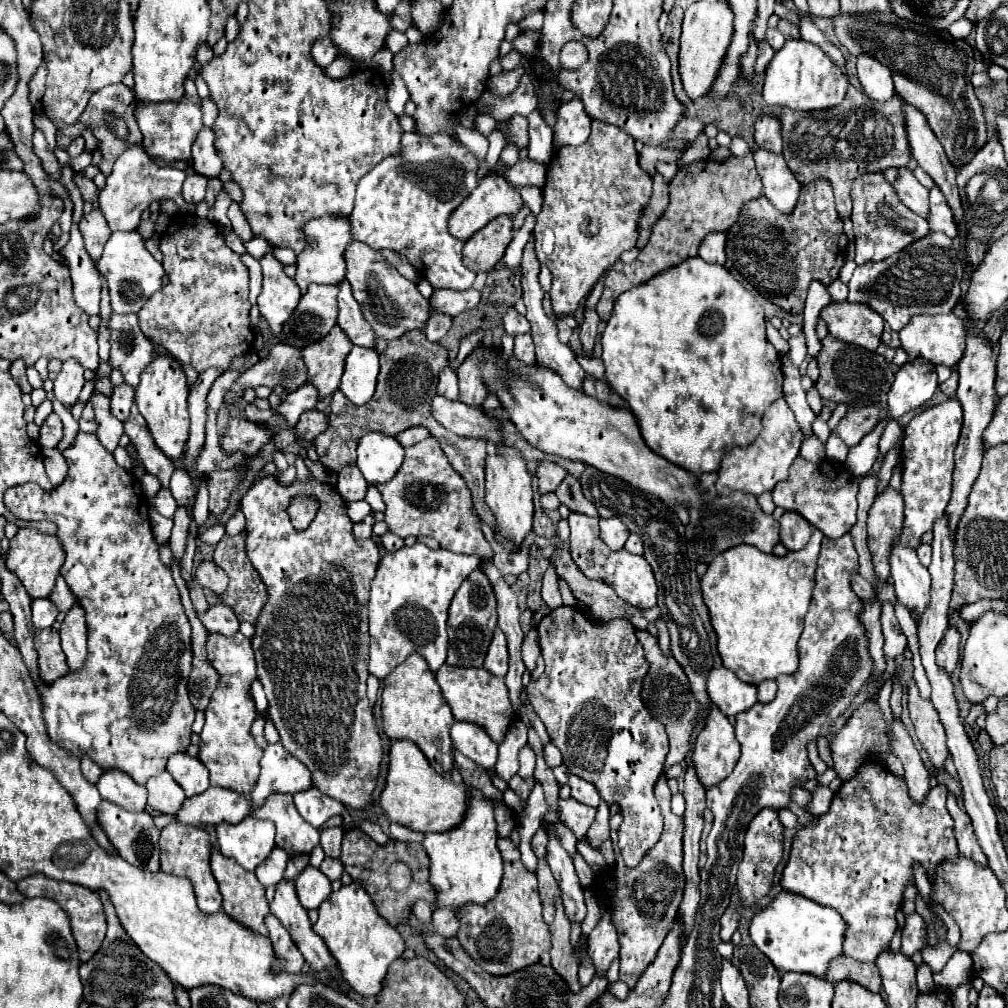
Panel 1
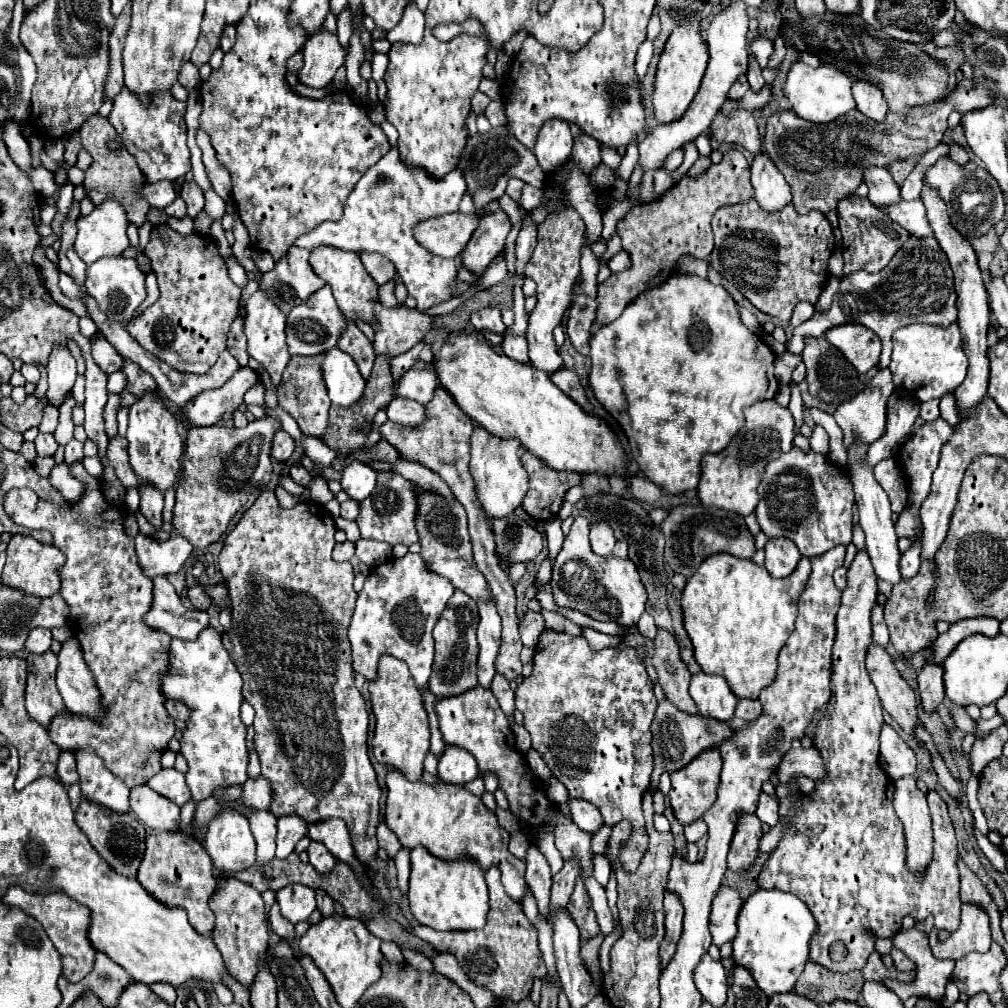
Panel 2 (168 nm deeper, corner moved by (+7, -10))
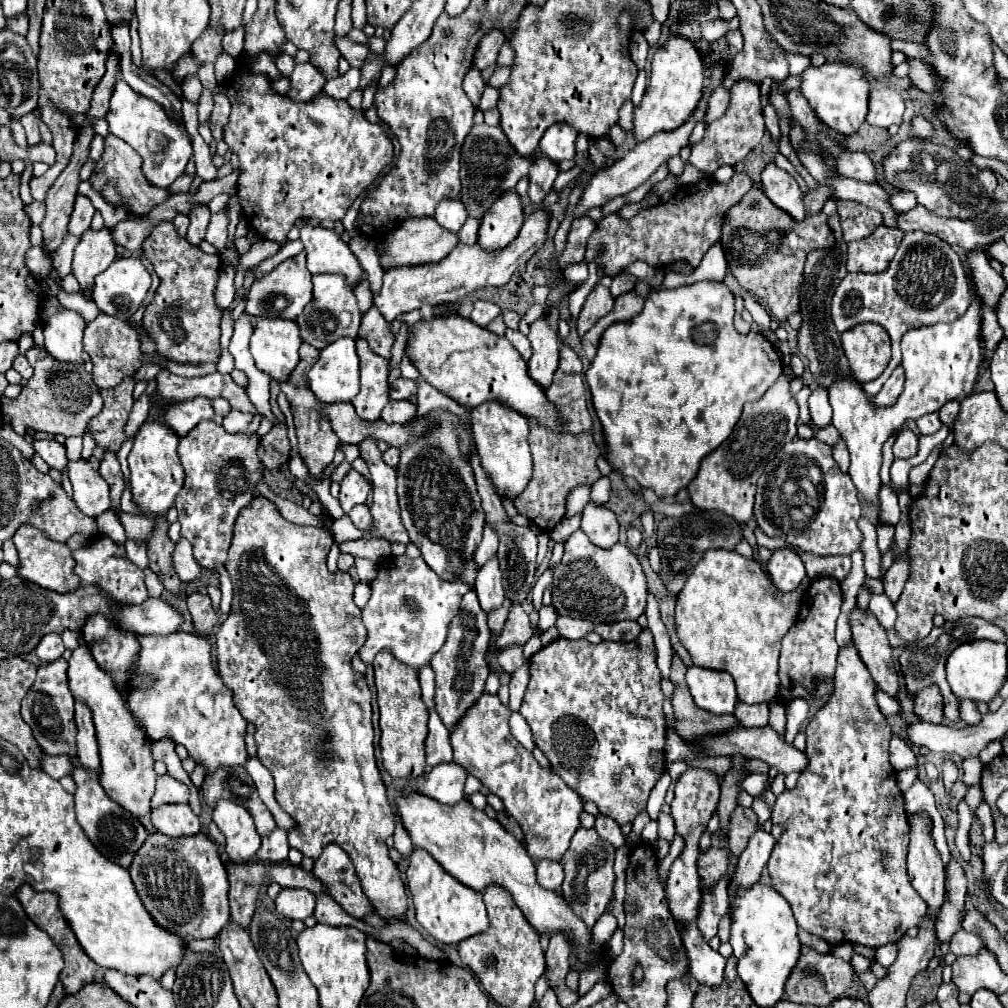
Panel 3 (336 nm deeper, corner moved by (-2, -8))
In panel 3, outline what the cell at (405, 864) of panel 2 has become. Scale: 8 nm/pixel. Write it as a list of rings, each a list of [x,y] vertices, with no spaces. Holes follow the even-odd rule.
[[[397,822],[393,838],[395,838],[395,848],[401,852],[401,856],[405,856],[405,858],[407,858],[407,856],[413,852],[413,844],[411,844],[409,834],[407,834],[407,832],[405,832],[405,828],[401,826],[401,822]]]

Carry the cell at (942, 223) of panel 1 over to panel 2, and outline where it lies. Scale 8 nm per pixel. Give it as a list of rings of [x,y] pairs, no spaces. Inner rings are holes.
[[[914,200],[914,202],[896,202],[896,204],[886,204],[886,206],[878,206],[892,222],[898,222],[902,228],[906,228],[912,236],[932,236],[932,228],[926,220],[926,208],[922,204],[922,200]]]

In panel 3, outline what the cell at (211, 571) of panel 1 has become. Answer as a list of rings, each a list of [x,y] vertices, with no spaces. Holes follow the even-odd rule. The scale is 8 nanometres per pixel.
[[[193,592],[187,596],[187,604],[189,604],[189,612],[193,616],[195,632],[211,634],[215,628],[215,620],[217,620],[215,610],[211,608],[211,598],[207,594]]]

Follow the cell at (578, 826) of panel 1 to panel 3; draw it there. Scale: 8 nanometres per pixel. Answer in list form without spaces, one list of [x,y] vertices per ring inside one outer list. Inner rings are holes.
[[[579,828],[571,840],[571,846],[567,848],[565,856],[561,858],[561,864],[565,868],[565,880],[563,880],[563,896],[571,910],[587,924],[587,928],[593,928],[597,922],[599,914],[605,912],[607,902],[613,894],[613,858],[615,858],[615,848],[601,840],[599,834],[593,828]]]

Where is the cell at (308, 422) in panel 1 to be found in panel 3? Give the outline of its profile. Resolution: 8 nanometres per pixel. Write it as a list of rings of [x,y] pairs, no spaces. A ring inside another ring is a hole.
[[[277,422],[269,434],[261,440],[261,462],[267,470],[277,468],[285,462],[289,462],[289,438],[287,438],[287,426],[283,422]]]

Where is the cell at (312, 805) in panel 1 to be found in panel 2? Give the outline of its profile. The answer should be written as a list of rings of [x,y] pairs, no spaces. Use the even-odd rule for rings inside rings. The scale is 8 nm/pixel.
[[[280,816],[278,818],[278,836],[276,836],[276,858],[286,858],[292,854],[296,842],[306,836],[306,822],[298,816]]]

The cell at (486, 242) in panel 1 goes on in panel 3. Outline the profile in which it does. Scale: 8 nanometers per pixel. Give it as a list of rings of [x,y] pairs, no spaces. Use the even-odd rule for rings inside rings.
[[[517,192],[505,194],[505,198],[499,198],[483,216],[477,244],[485,250],[501,250],[501,246],[507,246],[519,234],[521,222],[521,198],[517,196]]]

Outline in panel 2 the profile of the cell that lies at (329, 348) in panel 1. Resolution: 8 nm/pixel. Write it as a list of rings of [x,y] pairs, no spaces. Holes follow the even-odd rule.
[[[324,354],[320,356],[292,356],[290,364],[286,366],[282,380],[278,384],[278,404],[280,408],[284,408],[300,426],[302,434],[306,436],[316,436],[322,438],[328,426],[328,408],[330,408],[330,400],[328,400],[328,392],[322,380],[322,372],[320,372],[320,362],[324,360]]]

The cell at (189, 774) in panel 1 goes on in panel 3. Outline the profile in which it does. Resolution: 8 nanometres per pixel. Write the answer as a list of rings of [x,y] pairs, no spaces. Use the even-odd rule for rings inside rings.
[[[157,776],[157,790],[151,798],[151,806],[161,804],[187,804],[189,802],[189,786],[175,780],[173,776]]]

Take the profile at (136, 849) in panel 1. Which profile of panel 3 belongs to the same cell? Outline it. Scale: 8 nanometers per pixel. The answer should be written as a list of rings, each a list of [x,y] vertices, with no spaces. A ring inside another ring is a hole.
[[[77,766],[77,770],[73,772],[73,778],[77,782],[77,790],[75,790],[75,812],[77,812],[77,822],[81,824],[81,828],[85,830],[87,838],[97,846],[97,850],[109,860],[113,860],[115,864],[129,868],[133,862],[135,852],[143,846],[143,842],[147,840],[147,830],[141,824],[139,818],[131,816],[123,806],[119,806],[117,802],[113,802],[107,792],[101,788],[99,778],[95,774],[89,774],[87,770],[83,770],[81,766]]]

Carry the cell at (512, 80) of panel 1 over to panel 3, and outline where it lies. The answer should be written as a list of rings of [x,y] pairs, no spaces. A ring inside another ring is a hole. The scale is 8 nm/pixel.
[[[473,68],[473,72],[469,72],[465,76],[465,92],[469,94],[469,100],[475,106],[479,106],[479,100],[481,100],[481,94],[483,94],[483,86],[485,86],[485,82],[483,82],[483,78],[479,74],[479,68]]]

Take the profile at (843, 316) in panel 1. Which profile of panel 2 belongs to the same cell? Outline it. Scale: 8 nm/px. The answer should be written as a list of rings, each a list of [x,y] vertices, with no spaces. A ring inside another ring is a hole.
[[[842,324],[826,332],[826,338],[836,346],[844,358],[860,372],[866,374],[878,364],[880,358],[880,338],[870,328],[862,324]]]

